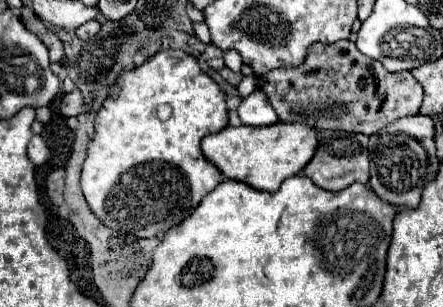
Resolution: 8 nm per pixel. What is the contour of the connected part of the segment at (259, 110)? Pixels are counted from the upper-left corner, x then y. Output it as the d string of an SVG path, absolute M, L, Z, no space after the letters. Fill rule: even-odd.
M260 88L242 100L238 106L238 116L242 124L248 126L270 126L278 120L268 96Z

